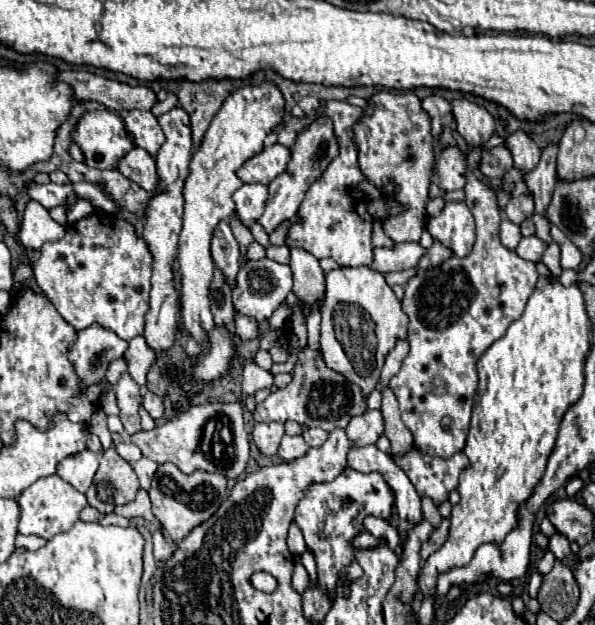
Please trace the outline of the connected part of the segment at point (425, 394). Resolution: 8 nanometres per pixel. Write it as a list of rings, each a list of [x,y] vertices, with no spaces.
[[[466,99],[452,101],[452,115],[458,123],[458,133],[464,137],[464,141],[468,145],[468,149],[464,153],[464,159],[466,159],[466,185],[464,185],[466,199],[464,199],[464,203],[468,205],[468,209],[476,221],[476,243],[468,257],[464,257],[464,259],[450,257],[450,261],[446,261],[446,263],[438,265],[438,269],[430,269],[430,271],[418,269],[416,275],[406,283],[402,309],[410,319],[410,323],[408,323],[410,351],[408,351],[406,359],[402,361],[400,371],[390,379],[390,389],[394,391],[394,395],[400,403],[402,421],[412,431],[416,447],[434,457],[450,457],[464,449],[466,433],[468,433],[470,417],[472,417],[472,403],[474,403],[476,385],[478,385],[476,361],[498,337],[502,337],[506,333],[508,325],[522,315],[522,309],[526,307],[528,297],[534,293],[538,277],[540,277],[538,269],[532,261],[520,259],[516,255],[516,251],[510,251],[500,243],[498,231],[500,231],[502,217],[500,217],[496,191],[490,185],[486,185],[478,173],[484,145],[496,133],[494,117],[484,107],[474,105]]]

